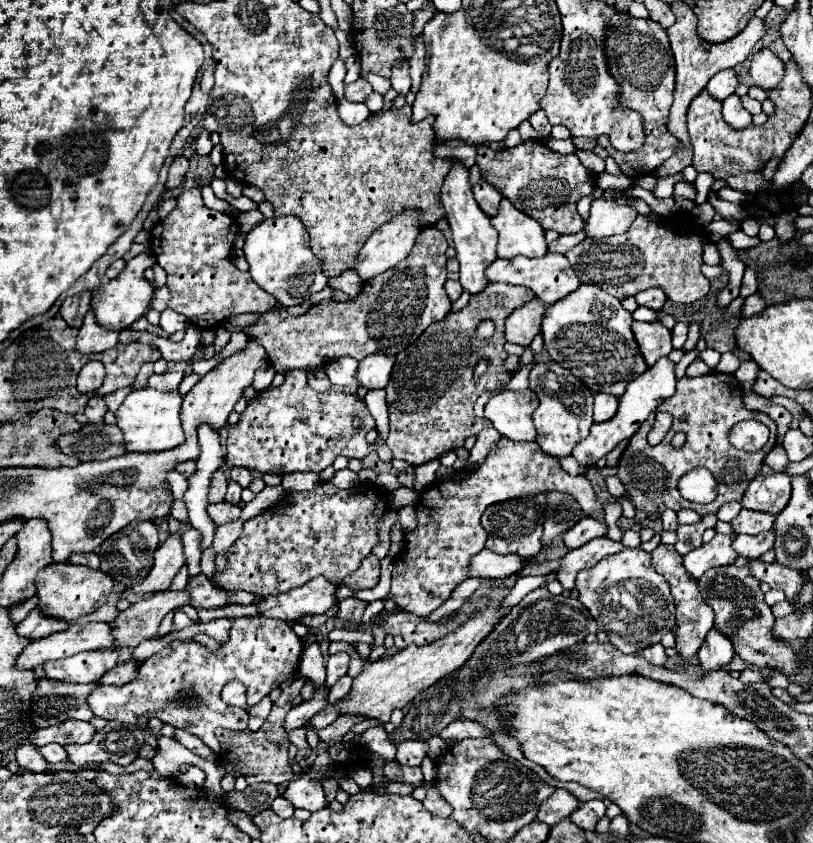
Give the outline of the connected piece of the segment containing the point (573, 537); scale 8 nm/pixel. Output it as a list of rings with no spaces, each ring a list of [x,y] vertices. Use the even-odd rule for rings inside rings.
[[[584,516],[572,530],[564,534],[564,544],[568,548],[580,548],[596,536],[606,536],[606,532],[608,532],[608,526],[604,522],[592,516]]]

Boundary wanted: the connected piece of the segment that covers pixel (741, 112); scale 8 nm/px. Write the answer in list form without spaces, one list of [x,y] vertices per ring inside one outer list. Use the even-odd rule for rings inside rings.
[[[736,94],[728,96],[724,102],[722,102],[722,116],[724,120],[734,128],[734,130],[742,130],[746,126],[752,124],[752,116],[750,112],[744,110],[740,98]]]

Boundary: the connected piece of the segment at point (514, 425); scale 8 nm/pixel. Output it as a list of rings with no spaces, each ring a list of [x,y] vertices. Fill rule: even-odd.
[[[500,390],[488,400],[484,416],[504,438],[534,442],[536,428],[532,424],[532,412],[536,406],[538,398],[532,390]]]

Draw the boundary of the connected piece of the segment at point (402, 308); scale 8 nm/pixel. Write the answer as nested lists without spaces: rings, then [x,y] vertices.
[[[422,228],[408,258],[364,282],[362,292],[354,300],[324,300],[302,316],[290,316],[280,306],[278,314],[262,316],[246,334],[260,340],[278,374],[292,368],[320,368],[340,356],[362,360],[370,354],[398,354],[432,322],[442,320],[450,312],[450,300],[444,292],[446,248],[448,242],[440,230]]]

